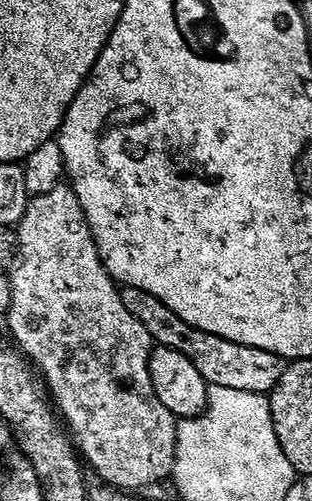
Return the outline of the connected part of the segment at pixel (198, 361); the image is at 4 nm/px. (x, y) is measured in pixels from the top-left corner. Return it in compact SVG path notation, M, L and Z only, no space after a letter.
M123 288L120 296L126 310L134 316L134 320L159 346L181 351L188 350L191 363L195 365L196 371L202 376L207 386L232 387L232 391L269 394L277 380L280 379L284 361L274 353L232 343L211 333L201 333L198 329L190 329L188 332L187 326L179 322L171 309L166 309L155 297L139 289Z

